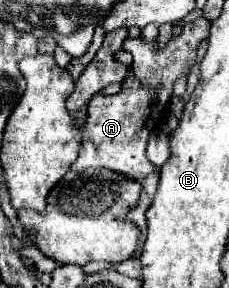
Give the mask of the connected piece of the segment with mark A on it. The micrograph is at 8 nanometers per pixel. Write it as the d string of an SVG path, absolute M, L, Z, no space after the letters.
M198 17L196 21L186 23L182 27L180 35L170 35L166 47L158 47L156 41L144 41L142 37L126 39L122 49L126 49L128 53L134 55L134 63L132 63L130 73L122 81L122 91L112 97L98 93L88 103L88 123L84 129L84 141L82 141L80 155L78 155L76 163L72 165L72 169L80 171L80 169L88 169L88 167L106 167L106 169L118 171L118 173L126 175L128 179L134 179L136 183L142 185L140 201L134 209L130 209L132 221L140 227L138 249L134 251L132 259L140 257L140 251L142 251L142 245L146 239L144 213L154 199L154 191L156 191L158 179L160 179L158 167L154 167L146 157L148 137L150 137L152 127L156 127L156 123L164 115L164 109L172 97L174 83L180 77L188 77L188 73L192 71L192 67L196 63L196 55L198 55L198 45L202 43L202 39L208 37L208 27L210 27L210 21L204 17Z

